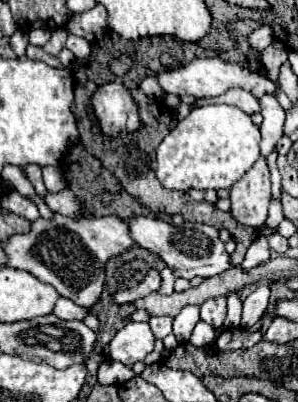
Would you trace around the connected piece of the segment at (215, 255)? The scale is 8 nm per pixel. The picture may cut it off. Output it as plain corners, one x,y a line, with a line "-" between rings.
131,217
125,219
125,223
129,225
129,235
131,239
151,251
157,253
167,267
173,271
175,277
185,277
185,279
193,279
193,277
213,277
219,275
227,269
231,269
231,257
225,251
223,241
219,239
219,229
205,225
205,223
183,223
179,229
175,225
169,225
161,219
153,219
153,217

